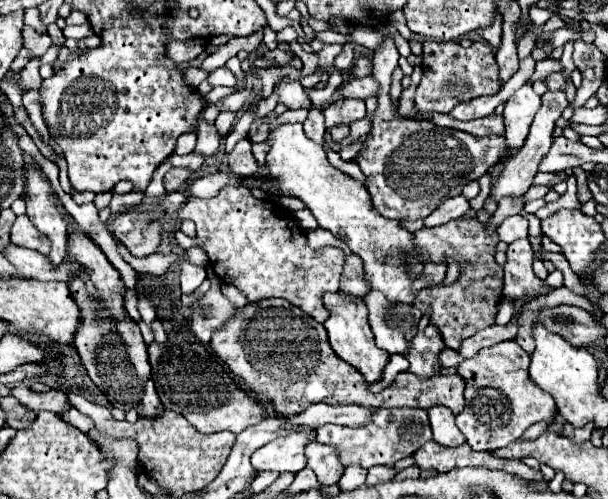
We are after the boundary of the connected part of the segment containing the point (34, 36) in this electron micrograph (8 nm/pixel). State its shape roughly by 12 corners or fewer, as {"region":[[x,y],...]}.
{"region":[[22,28],[24,46],[42,56],[52,46],[48,34]]}

